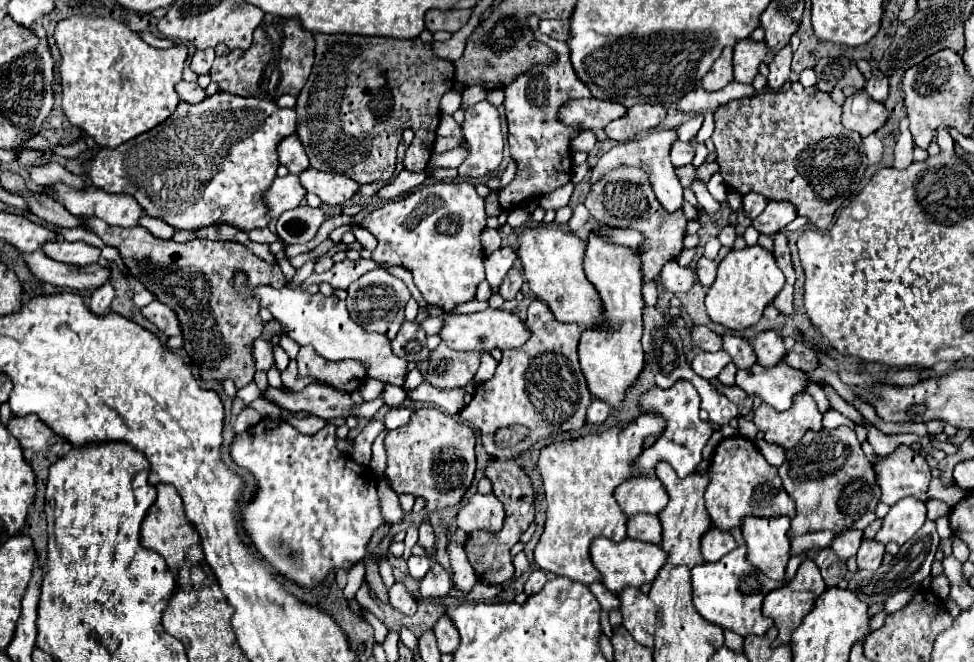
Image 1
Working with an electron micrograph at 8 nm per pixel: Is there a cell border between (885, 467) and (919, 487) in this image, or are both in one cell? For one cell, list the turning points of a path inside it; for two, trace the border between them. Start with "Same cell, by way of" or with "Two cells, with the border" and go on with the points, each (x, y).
Same cell, by way of (916, 482)

